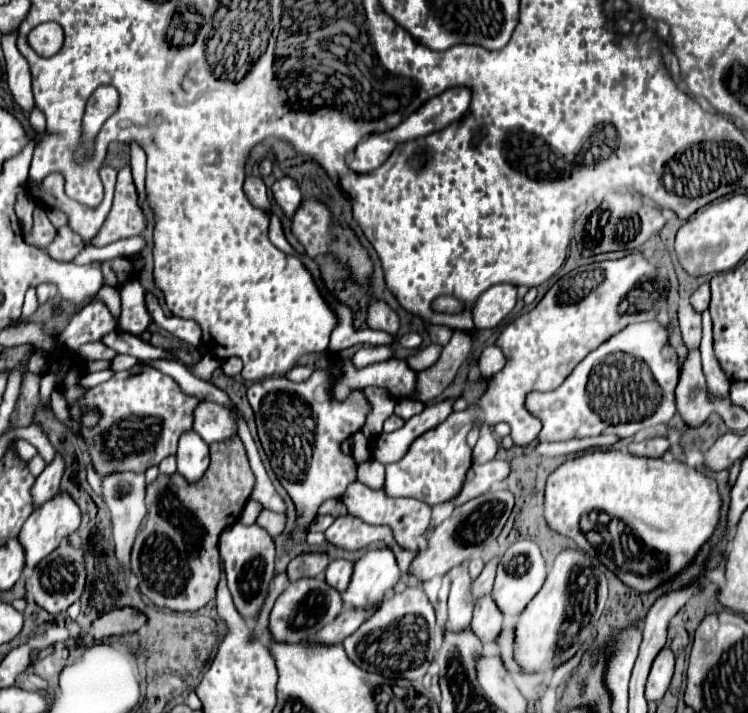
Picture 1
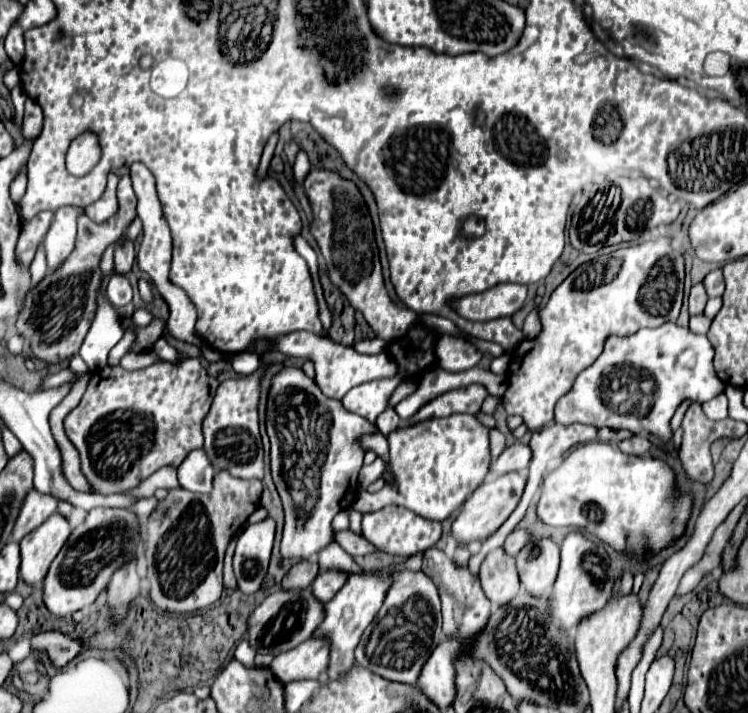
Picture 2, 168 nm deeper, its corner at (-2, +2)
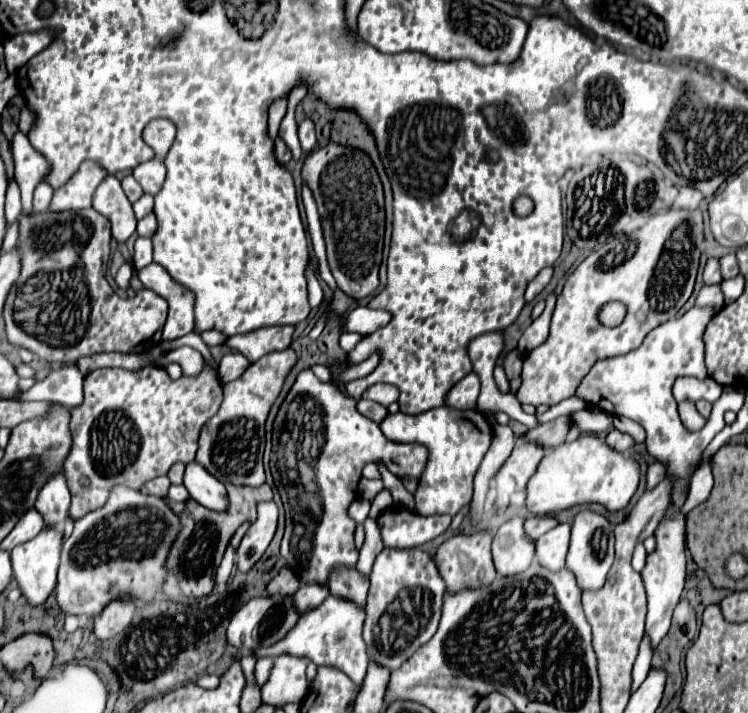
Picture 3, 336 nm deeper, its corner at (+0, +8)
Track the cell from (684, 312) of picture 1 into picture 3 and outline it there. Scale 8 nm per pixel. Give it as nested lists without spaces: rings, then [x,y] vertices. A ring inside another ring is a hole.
[[[708,259],[706,267],[704,267],[704,273],[702,273],[702,281],[704,281],[704,285],[714,285],[714,283],[722,281],[718,259]]]

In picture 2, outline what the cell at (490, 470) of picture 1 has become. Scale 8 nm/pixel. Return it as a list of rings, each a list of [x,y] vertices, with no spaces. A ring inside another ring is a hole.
[[[516,441],[512,447],[506,447],[498,459],[492,461],[490,471],[498,475],[510,473],[510,471],[524,471],[528,469],[530,459],[532,459],[530,445],[524,441]]]

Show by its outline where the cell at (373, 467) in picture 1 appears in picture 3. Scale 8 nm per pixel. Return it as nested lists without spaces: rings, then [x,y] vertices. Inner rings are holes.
[[[362,479],[360,481],[360,497],[372,501],[380,491],[382,491],[382,481],[380,479]]]

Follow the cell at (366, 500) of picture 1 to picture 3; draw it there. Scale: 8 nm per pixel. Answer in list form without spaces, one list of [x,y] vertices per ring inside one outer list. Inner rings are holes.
[[[392,505],[392,509],[382,511],[380,517],[376,519],[384,547],[394,549],[418,547],[444,533],[450,521],[452,521],[450,515],[424,517],[402,505]]]

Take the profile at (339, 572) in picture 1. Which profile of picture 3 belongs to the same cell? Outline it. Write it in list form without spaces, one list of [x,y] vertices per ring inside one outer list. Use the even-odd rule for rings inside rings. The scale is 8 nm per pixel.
[[[304,583],[296,593],[294,593],[294,601],[296,601],[296,609],[298,613],[310,611],[314,607],[318,607],[326,597],[328,597],[328,587],[316,587],[316,583]]]

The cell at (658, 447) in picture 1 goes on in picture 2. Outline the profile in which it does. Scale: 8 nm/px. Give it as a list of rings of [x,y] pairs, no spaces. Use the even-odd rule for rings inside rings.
[[[636,435],[636,437],[628,437],[628,439],[620,441],[618,447],[622,453],[628,453],[628,455],[644,455],[650,447],[650,441],[642,435]]]

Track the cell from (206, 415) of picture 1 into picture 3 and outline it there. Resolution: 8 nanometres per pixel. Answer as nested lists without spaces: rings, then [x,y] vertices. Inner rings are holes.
[[[292,349],[272,351],[254,361],[240,379],[224,385],[222,409],[202,427],[198,439],[196,461],[204,465],[216,479],[236,485],[262,485],[264,483],[264,421],[270,405],[280,393],[284,377],[296,363]]]

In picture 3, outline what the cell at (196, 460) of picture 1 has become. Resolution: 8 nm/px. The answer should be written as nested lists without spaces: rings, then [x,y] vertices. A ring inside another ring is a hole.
[[[196,461],[186,465],[184,487],[188,489],[192,499],[208,509],[224,511],[228,507],[224,483],[220,483],[214,475],[208,475],[208,471],[204,471],[204,467],[200,467],[200,463]]]

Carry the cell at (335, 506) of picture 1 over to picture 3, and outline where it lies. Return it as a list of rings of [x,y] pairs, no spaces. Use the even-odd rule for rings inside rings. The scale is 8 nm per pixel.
[[[366,517],[366,521],[364,521],[364,533],[366,533],[366,539],[364,539],[364,545],[360,549],[360,557],[358,557],[358,565],[356,567],[360,567],[360,571],[364,575],[368,575],[370,569],[372,569],[372,563],[374,563],[376,555],[384,549],[384,545],[382,545],[382,539],[380,539],[380,529],[378,529],[378,525],[376,525],[374,519]]]

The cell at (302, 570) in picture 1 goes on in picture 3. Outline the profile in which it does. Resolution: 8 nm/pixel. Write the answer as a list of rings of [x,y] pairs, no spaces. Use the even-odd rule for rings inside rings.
[[[290,567],[280,569],[280,573],[268,583],[270,595],[294,595],[294,591],[300,587],[300,579],[296,579],[296,573]]]

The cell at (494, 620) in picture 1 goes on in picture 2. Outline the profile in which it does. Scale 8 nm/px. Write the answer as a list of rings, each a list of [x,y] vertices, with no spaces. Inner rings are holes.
[[[504,547],[494,549],[486,555],[480,567],[480,581],[486,597],[490,597],[492,605],[504,605],[520,591],[520,577],[516,569],[516,557],[508,555]]]

